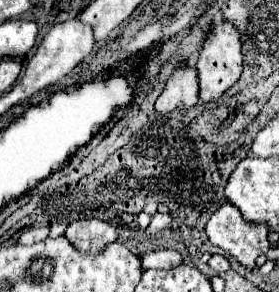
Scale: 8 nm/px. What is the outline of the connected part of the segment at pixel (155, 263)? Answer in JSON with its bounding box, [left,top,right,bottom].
[141,249,181,269]

